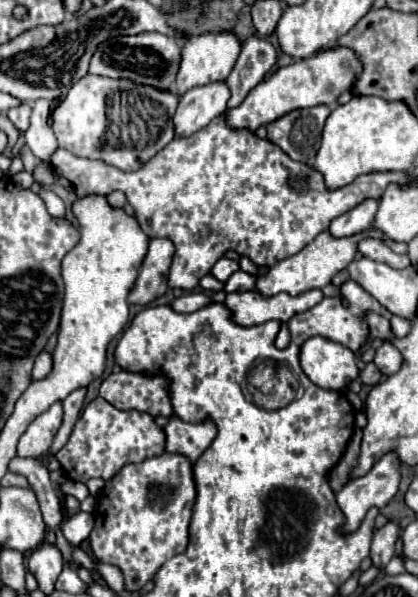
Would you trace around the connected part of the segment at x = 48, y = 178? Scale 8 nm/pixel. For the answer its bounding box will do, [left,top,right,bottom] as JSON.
[33,166,54,185]

